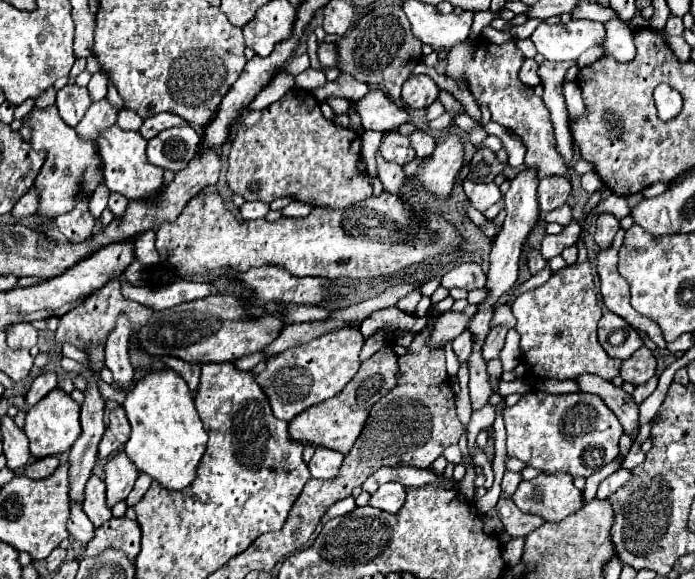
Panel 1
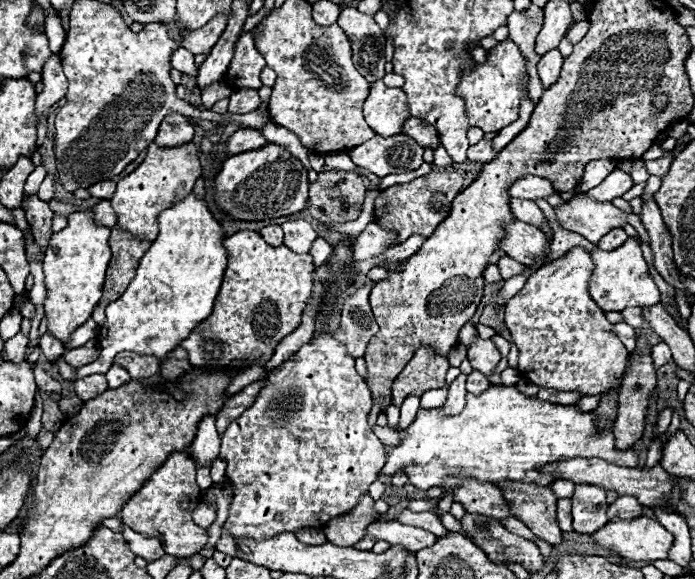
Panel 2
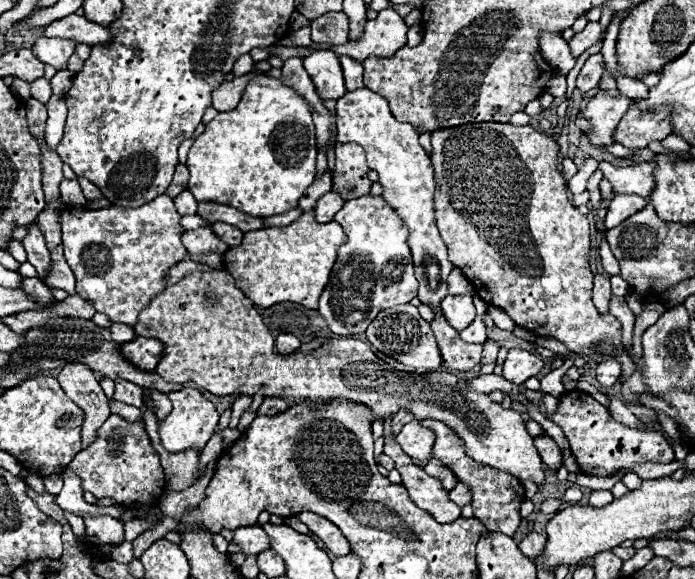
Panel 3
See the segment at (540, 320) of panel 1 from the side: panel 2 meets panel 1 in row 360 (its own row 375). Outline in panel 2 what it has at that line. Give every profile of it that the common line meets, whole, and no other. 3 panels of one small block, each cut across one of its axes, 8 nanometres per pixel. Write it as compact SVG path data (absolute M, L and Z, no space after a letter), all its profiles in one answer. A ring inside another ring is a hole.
M574 246L564 258L542 266L524 284L524 288L506 302L504 316L506 328L514 344L518 346L518 366L524 378L540 388L556 388L582 394L602 394L610 386L616 386L620 374L628 366L628 352L624 344L612 332L612 324L606 320L604 312L588 296L588 278L592 274L590 254Z

